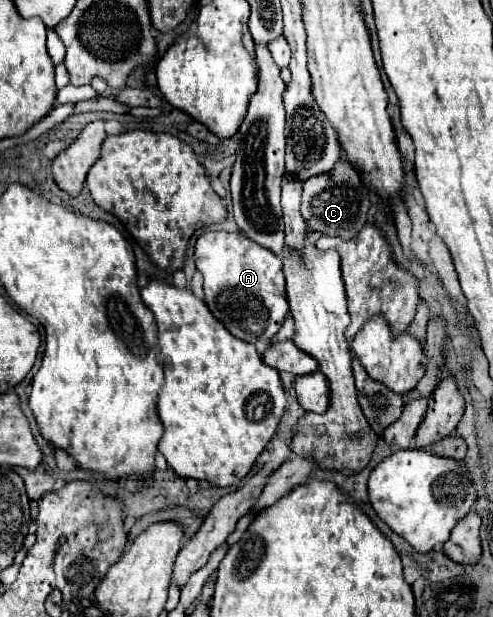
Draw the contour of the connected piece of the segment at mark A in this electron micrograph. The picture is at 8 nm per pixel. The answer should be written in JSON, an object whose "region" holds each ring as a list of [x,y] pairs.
{"region":[[[209,231],[195,243],[195,265],[203,275],[205,305],[231,335],[247,343],[273,339],[289,313],[281,255],[241,233]]]}

